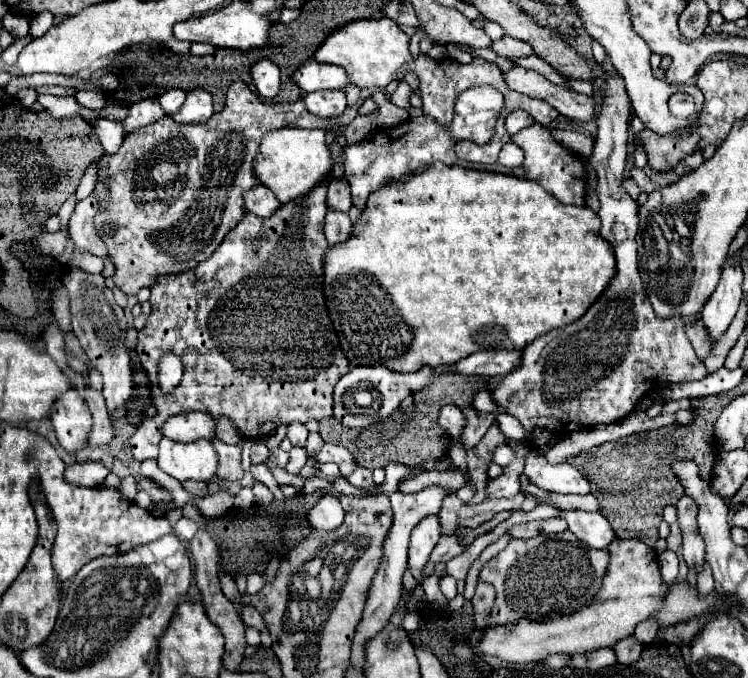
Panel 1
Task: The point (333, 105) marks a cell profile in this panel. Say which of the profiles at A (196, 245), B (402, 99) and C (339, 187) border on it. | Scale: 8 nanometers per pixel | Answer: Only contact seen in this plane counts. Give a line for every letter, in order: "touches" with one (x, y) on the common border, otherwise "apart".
A: touches (313, 113)
B: apart
C: apart

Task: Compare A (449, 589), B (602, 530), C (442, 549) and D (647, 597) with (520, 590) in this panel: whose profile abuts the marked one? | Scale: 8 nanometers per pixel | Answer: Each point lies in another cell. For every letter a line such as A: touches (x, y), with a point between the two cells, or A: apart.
A: apart
B: touches (585, 542)
C: apart
D: touches (569, 613)

